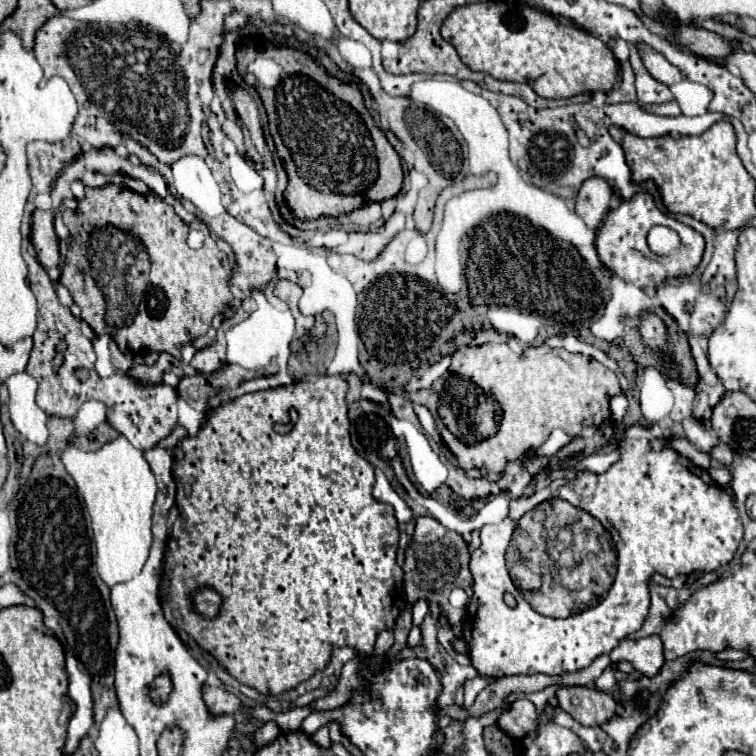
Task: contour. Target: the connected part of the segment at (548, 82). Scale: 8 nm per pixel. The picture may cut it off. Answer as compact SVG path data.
M506 1L460 5L444 21L442 37L456 47L472 71L486 71L500 81L528 83L548 99L610 91L620 81L618 61L600 37L528 5L508 5Z

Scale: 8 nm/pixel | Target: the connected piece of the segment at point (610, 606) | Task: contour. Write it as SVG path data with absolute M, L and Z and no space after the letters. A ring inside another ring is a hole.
M632 427L624 435L624 441L620 447L620 459L606 473L596 475L590 471L580 471L574 481L556 479L550 485L546 485L542 491L548 491L548 499L560 497L592 513L604 525L604 529L610 531L616 543L616 551L618 551L618 575L608 595L592 609L586 609L566 619L552 619L552 617L544 617L536 613L528 605L528 601L522 597L522 593L514 587L508 575L506 563L504 563L504 555L506 555L506 549L508 549L508 543L510 543L510 537L518 519L526 511L536 507L540 501L536 499L536 495L512 499L510 515L504 521L482 527L482 535L480 535L482 545L470 557L470 571L474 577L474 595L466 611L462 637L470 649L470 663L476 667L480 675L486 675L486 677L500 679L506 675L534 675L534 673L562 675L562 673L574 673L588 667L596 657L608 655L620 643L620 639L624 639L626 635L642 627L648 615L648 607L650 607L648 581L654 573L662 573L668 577L690 575L694 571L712 573L718 567L724 567L732 561L744 533L738 509L732 505L730 495L708 475L708 471L704 471L704 479L702 479L700 467L696 467L690 459L678 455L674 449L654 451L648 439L632 433ZM506 591L510 591L516 597L518 605L514 609L510 609L502 601L502 595Z

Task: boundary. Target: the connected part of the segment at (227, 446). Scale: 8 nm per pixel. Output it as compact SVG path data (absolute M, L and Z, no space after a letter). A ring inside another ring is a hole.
M318 375L312 381L296 381L294 385L254 391L254 393L246 393L246 395L236 397L236 399L220 399L216 403L216 407L212 407L208 411L206 423L200 427L198 435L186 437L186 439L180 441L182 457L176 461L174 481L188 481L188 483L178 483L180 487L178 487L176 503L182 505L182 507L234 507L234 537L230 535L230 539L228 539L228 535L218 533L218 549L166 549L164 565L170 567L166 571L166 579L164 579L166 603L172 609L172 615L176 619L174 621L176 629L184 629L188 635L192 635L194 641L204 651L208 651L212 657L216 657L216 661L222 659L222 665L226 665L226 669L232 677L256 677L256 675L272 677L272 695L278 695L286 689L292 689L300 681L308 679L314 671L324 669L330 661L332 647L350 645L356 651L370 655L372 649L374 649L378 633L382 629L392 629L396 617L400 615L400 607L406 605L406 599L404 599L402 589L400 589L402 575L396 573L396 569L398 569L396 549L398 549L398 537L400 537L398 523L396 523L396 517L394 517L394 509L372 497L374 467L362 455L358 455L356 449L350 443L350 433L348 433L350 421L348 421L348 415L346 415L346 411L348 411L346 391L348 391L348 385L342 377L338 377L338 375ZM292 407L300 415L296 425L292 427L290 433L284 433L284 435L276 433L274 425L278 421L288 421L288 411ZM222 481L242 481L242 501L238 501L238 497L234 497L230 493L230 489L226 489L224 485L220 487ZM196 585L210 585L224 597L220 617L216 617L214 621L204 621L202 617L198 617L192 611L192 607L188 607L188 595L192 593L192 589L196 589Z

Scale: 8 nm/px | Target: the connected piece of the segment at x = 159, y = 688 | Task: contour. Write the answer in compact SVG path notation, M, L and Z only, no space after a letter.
M160 673L158 677L154 677L154 681L150 683L150 697L154 703L162 705L168 701L168 695L172 691L172 677L170 673Z

